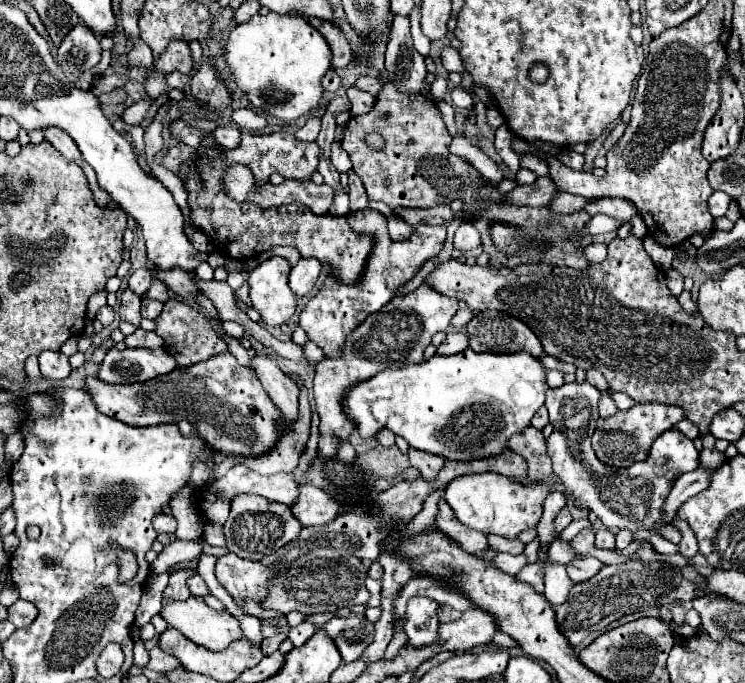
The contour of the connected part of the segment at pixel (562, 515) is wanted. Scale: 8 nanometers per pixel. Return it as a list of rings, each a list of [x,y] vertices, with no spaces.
[[[561,510],[554,519],[554,528],[556,532],[556,538],[559,538],[560,533],[564,530],[572,521],[570,510]]]

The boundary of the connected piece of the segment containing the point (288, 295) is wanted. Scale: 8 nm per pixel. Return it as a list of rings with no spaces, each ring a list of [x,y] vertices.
[[[271,257],[257,265],[247,277],[251,305],[259,311],[265,325],[279,327],[295,313],[297,297],[287,285],[289,269],[283,257]]]

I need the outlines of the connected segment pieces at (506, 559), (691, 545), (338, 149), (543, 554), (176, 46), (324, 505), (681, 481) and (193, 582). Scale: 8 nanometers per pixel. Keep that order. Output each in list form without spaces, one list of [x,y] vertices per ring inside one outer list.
[[[498,553],[493,559],[493,564],[502,571],[515,576],[528,563],[524,554],[513,556],[509,553]]]
[[[677,517],[673,521],[673,527],[679,529],[679,533],[681,533],[681,541],[677,543],[679,553],[685,555],[685,557],[693,557],[697,553],[697,539],[695,539],[695,533],[691,531],[691,527],[687,525],[687,521],[683,521],[683,519]]]
[[[335,141],[335,143],[331,145],[331,163],[335,165],[335,169],[337,169],[339,173],[349,173],[349,171],[351,171],[351,159],[349,159],[349,155],[345,153],[345,149],[341,147],[339,141]]]
[[[539,545],[539,563],[543,565],[543,579],[545,579],[545,593],[543,595],[547,597],[547,601],[551,605],[559,605],[567,599],[573,583],[565,573],[565,565],[549,561],[547,551],[549,551],[547,545]]]
[[[173,39],[169,41],[165,53],[153,61],[153,71],[161,73],[161,75],[169,75],[173,71],[179,73],[189,73],[193,69],[193,59],[191,59],[191,51],[189,45],[185,41]]]
[[[299,485],[299,497],[291,505],[291,513],[303,527],[325,525],[339,513],[339,503],[319,487]]]
[[[699,467],[695,471],[689,471],[689,473],[681,475],[675,481],[669,497],[663,503],[663,521],[665,523],[671,523],[675,519],[681,503],[685,503],[689,497],[693,497],[693,495],[697,495],[697,493],[701,493],[709,487],[709,475],[711,475],[709,469]]]
[[[199,575],[191,577],[191,579],[187,581],[187,585],[189,585],[191,593],[193,593],[193,595],[197,595],[197,597],[205,597],[205,595],[209,595],[209,589],[207,589],[205,581],[203,581]]]

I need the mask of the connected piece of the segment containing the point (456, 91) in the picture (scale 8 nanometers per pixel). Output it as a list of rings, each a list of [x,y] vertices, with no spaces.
[[[453,87],[451,89],[451,99],[453,99],[453,105],[457,105],[457,107],[463,107],[463,109],[473,107],[473,95],[463,87]]]

